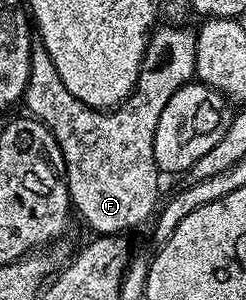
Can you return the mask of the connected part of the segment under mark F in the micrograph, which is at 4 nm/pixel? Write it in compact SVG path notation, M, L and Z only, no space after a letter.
M162 26L151 33L150 42L146 46L146 55L142 61L142 67L138 73L138 79L134 85L134 91L130 93L129 98L117 108L109 110L93 110L90 106L84 105L80 100L76 100L76 96L72 96L72 92L68 92L68 88L64 88L64 80L60 80L60 72L56 72L56 68L52 64L52 60L48 56L48 52L41 48L31 49L30 52L30 75L28 76L28 84L26 85L26 93L24 95L25 113L29 117L38 119L39 122L45 124L50 129L52 136L56 140L56 144L60 144L60 152L64 156L64 164L66 165L66 187L70 193L70 204L75 215L78 214L94 229L95 235L104 234L120 234L125 235L126 230L134 230L137 226L142 226L151 221L155 217L156 211L160 206L160 197L158 198L158 178L160 179L160 171L156 160L154 159L154 141L156 140L156 124L160 124L160 116L164 112L168 100L172 100L172 96L176 96L176 92L185 86L187 82L195 77L194 69L196 68L196 42L198 40L197 33L193 29L185 30L184 27L178 26Z

